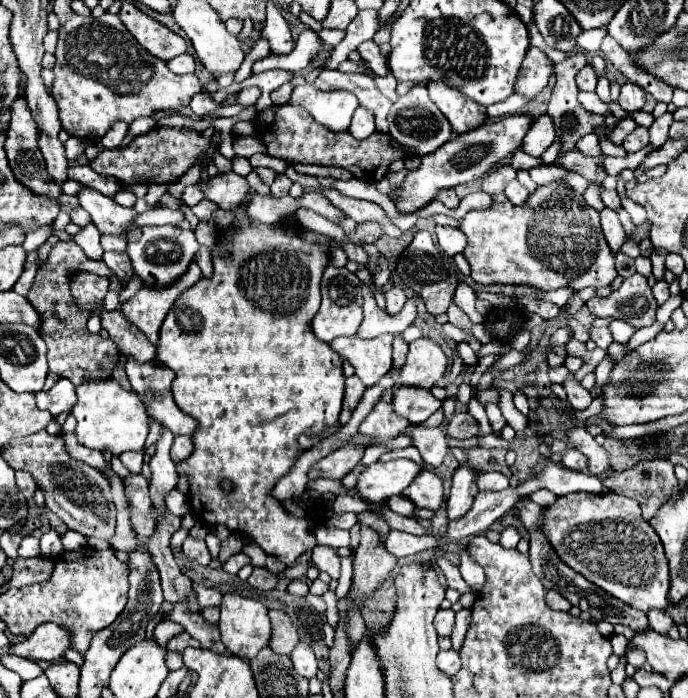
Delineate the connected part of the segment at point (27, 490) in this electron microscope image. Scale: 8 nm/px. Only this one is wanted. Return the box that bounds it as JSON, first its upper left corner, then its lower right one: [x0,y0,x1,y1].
[16,471,38,499]

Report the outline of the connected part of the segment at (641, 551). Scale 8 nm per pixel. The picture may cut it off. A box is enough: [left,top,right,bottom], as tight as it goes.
[542,491,670,611]

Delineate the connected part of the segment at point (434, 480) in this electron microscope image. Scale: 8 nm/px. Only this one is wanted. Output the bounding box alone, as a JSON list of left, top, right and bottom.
[402,471,444,511]

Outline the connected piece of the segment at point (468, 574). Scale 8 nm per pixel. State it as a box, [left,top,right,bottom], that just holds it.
[460,543,486,593]

